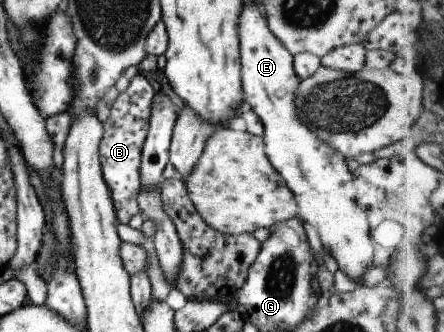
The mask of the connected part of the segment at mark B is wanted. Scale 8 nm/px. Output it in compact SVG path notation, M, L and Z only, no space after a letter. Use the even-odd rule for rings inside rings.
M140 73L132 77L128 87L118 93L118 96L111 103L109 115L102 124L102 137L98 145L98 159L101 175L109 192L109 199L118 223L128 224L128 221L139 214L138 191L139 184L139 163L140 149L148 130L148 115L152 97L155 91L150 87L147 79Z

